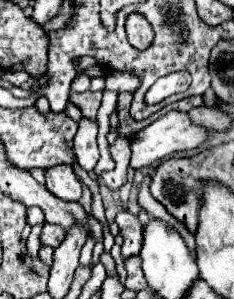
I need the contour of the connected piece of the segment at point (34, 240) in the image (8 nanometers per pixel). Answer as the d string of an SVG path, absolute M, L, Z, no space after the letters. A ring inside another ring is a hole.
M34 226L34 228L32 228L32 234L28 236L28 242L26 242L28 256L36 256L36 258L38 258L38 250L40 250L40 232L42 232L42 226Z

